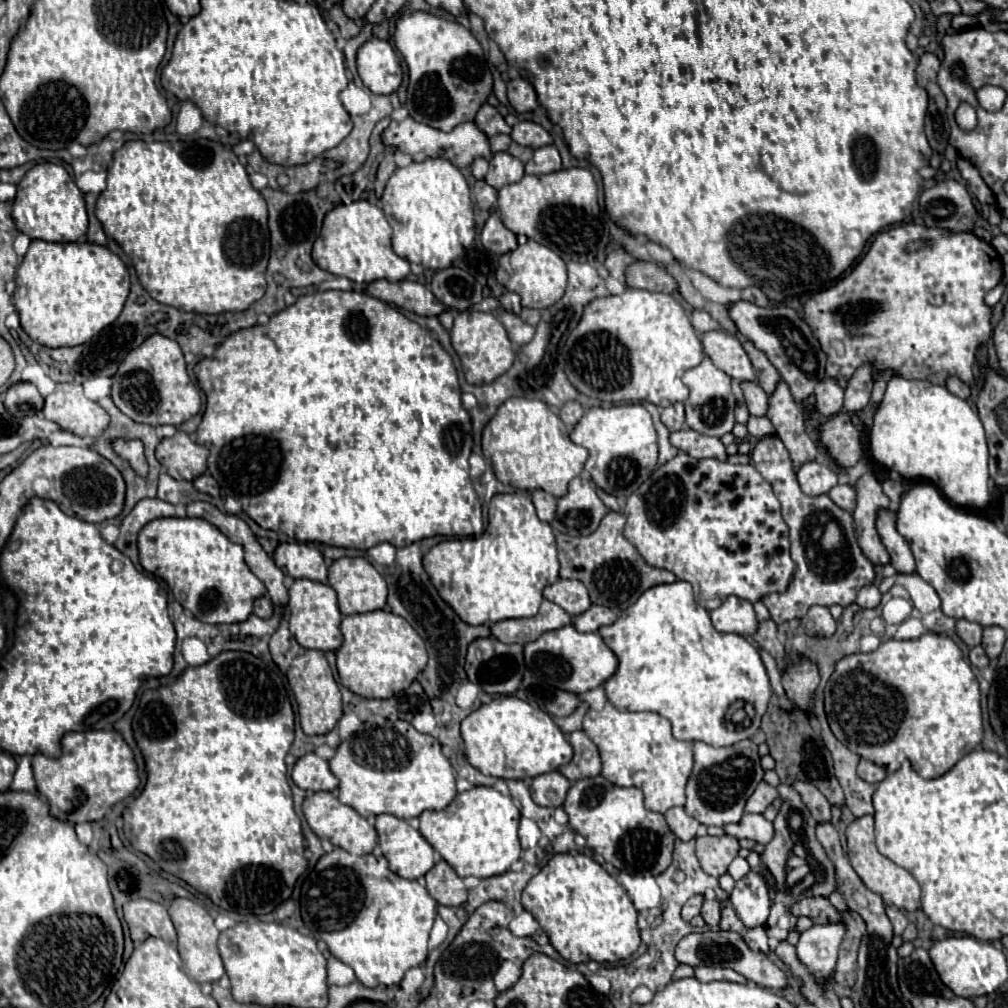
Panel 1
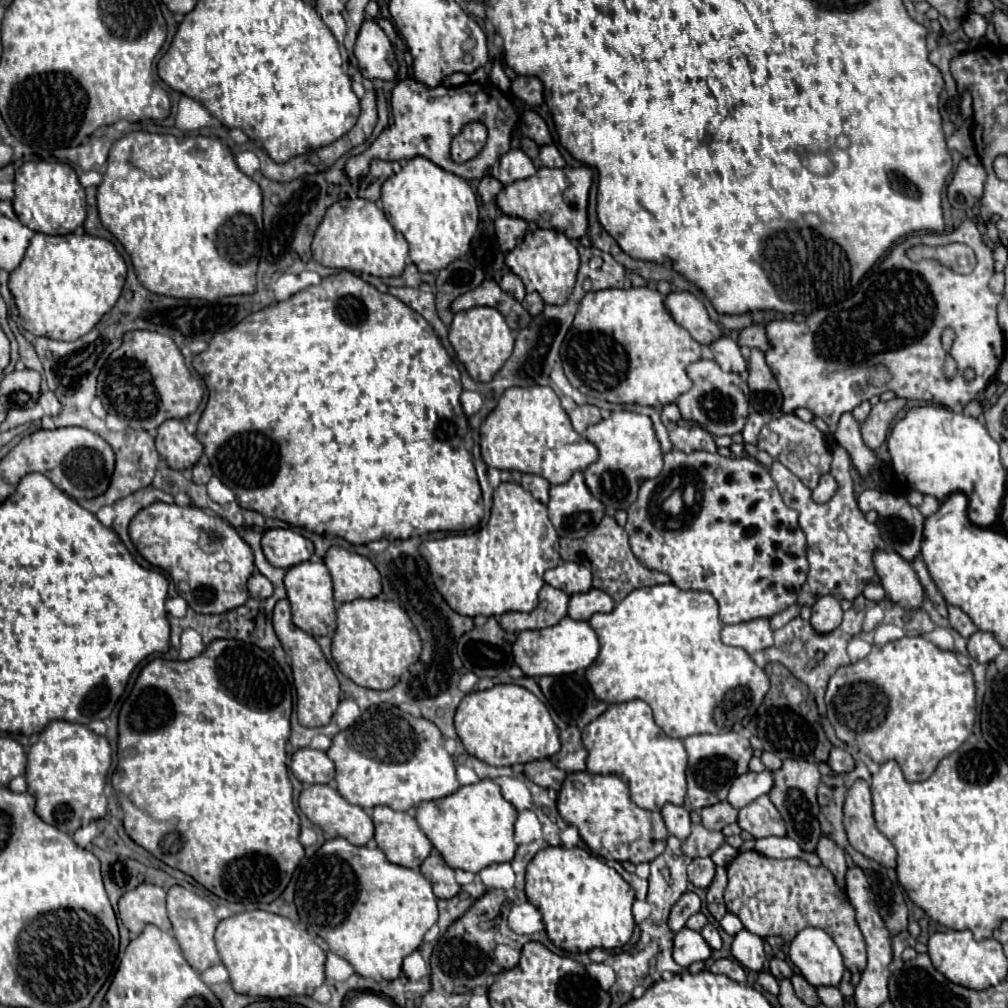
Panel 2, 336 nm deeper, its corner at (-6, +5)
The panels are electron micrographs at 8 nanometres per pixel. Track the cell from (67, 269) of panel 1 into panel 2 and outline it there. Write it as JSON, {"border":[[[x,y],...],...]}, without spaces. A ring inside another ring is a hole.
{"border":[[[35,233],[21,265],[9,275],[9,289],[29,333],[57,341],[75,341],[111,311],[121,295],[125,277],[127,265],[107,239],[75,233],[65,237]]]}

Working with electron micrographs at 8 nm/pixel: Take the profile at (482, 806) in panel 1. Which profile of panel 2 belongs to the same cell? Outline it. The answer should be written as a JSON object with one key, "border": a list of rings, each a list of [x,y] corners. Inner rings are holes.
{"border":[[[481,779],[479,783],[459,787],[443,799],[419,803],[415,817],[423,833],[443,855],[447,865],[451,865],[451,869],[479,873],[491,863],[511,861],[517,851],[513,841],[513,825],[517,817],[515,807],[503,799],[499,785],[491,779]]]}

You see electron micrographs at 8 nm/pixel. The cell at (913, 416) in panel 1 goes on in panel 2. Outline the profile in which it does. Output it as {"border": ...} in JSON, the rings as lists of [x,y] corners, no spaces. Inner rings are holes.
{"border":[[[911,407],[891,429],[887,445],[893,469],[908,489],[933,495],[939,501],[945,501],[955,491],[967,493],[969,519],[979,527],[989,527],[999,517],[1007,469],[999,461],[999,445],[979,419],[955,413],[949,407]]]}

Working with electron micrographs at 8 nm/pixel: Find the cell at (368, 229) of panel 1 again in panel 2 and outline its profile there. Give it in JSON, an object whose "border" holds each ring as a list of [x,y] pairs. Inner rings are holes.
{"border":[[[343,199],[331,205],[313,237],[313,259],[325,267],[369,273],[375,277],[399,277],[407,261],[407,241],[393,229],[385,213],[367,199]]]}

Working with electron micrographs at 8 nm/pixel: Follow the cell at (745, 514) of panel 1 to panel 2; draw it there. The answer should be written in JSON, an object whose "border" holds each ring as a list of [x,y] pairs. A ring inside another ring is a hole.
{"border":[[[671,449],[665,453],[663,461],[663,471],[639,487],[637,501],[627,509],[629,519],[625,529],[635,557],[645,567],[667,573],[681,589],[709,591],[719,603],[721,621],[729,625],[757,617],[769,619],[793,605],[801,585],[807,581],[807,543],[799,529],[797,513],[783,503],[769,471],[753,457],[731,459],[707,451],[687,455],[679,449]],[[675,489],[681,491],[685,511],[671,515],[663,511],[663,503]]]}

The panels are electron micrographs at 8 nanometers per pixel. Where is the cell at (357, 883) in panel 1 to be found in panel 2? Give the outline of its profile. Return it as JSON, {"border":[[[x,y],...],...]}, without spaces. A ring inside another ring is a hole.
{"border":[[[343,837],[327,841],[311,859],[301,865],[295,889],[295,905],[301,923],[307,921],[307,927],[311,925],[311,929],[329,945],[331,953],[351,961],[361,977],[375,981],[397,979],[401,975],[403,959],[419,949],[423,935],[433,923],[437,923],[437,897],[431,889],[431,883],[419,871],[393,865],[387,861],[381,849],[355,847]]]}

